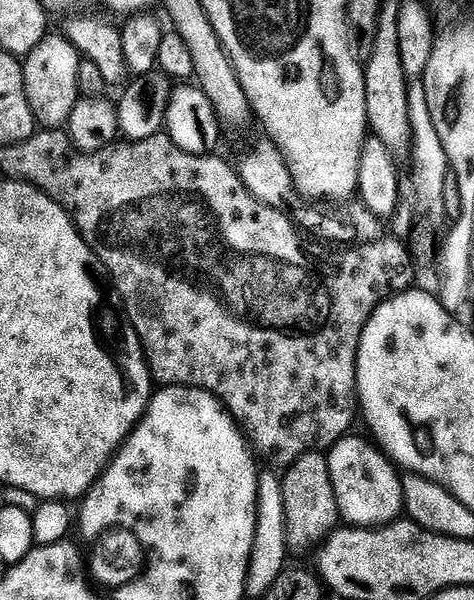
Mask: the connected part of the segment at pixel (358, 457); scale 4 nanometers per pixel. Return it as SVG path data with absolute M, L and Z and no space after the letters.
M352 437L341 438L326 454L341 519L352 528L379 528L397 521L404 510L404 484L397 467L379 449Z

